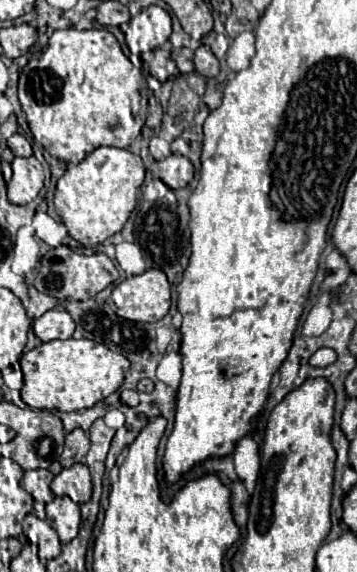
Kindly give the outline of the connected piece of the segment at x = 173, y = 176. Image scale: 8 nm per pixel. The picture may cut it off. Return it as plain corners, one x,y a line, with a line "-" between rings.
173,153
159,161
159,179
171,189
187,187
193,179
193,163
187,157

